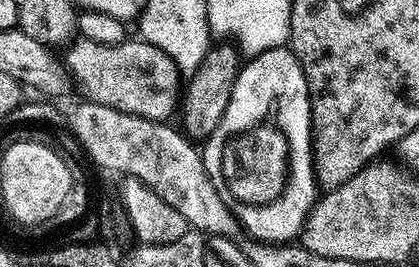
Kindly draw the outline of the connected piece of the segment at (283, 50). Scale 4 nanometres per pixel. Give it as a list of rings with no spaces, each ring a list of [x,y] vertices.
[[[288,47],[272,48],[252,57],[237,73],[231,102],[219,118],[219,126],[203,144],[205,169],[225,205],[230,208],[254,241],[285,246],[302,235],[309,213],[319,199],[317,175],[313,172],[313,123],[309,91],[303,70]]]

